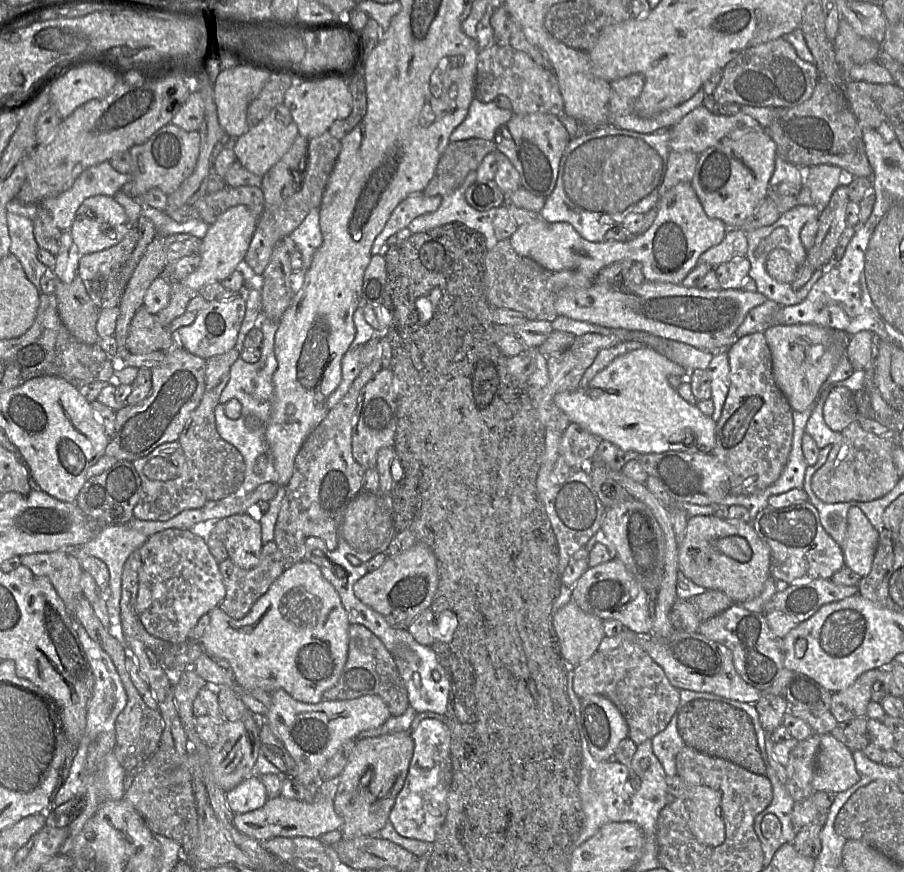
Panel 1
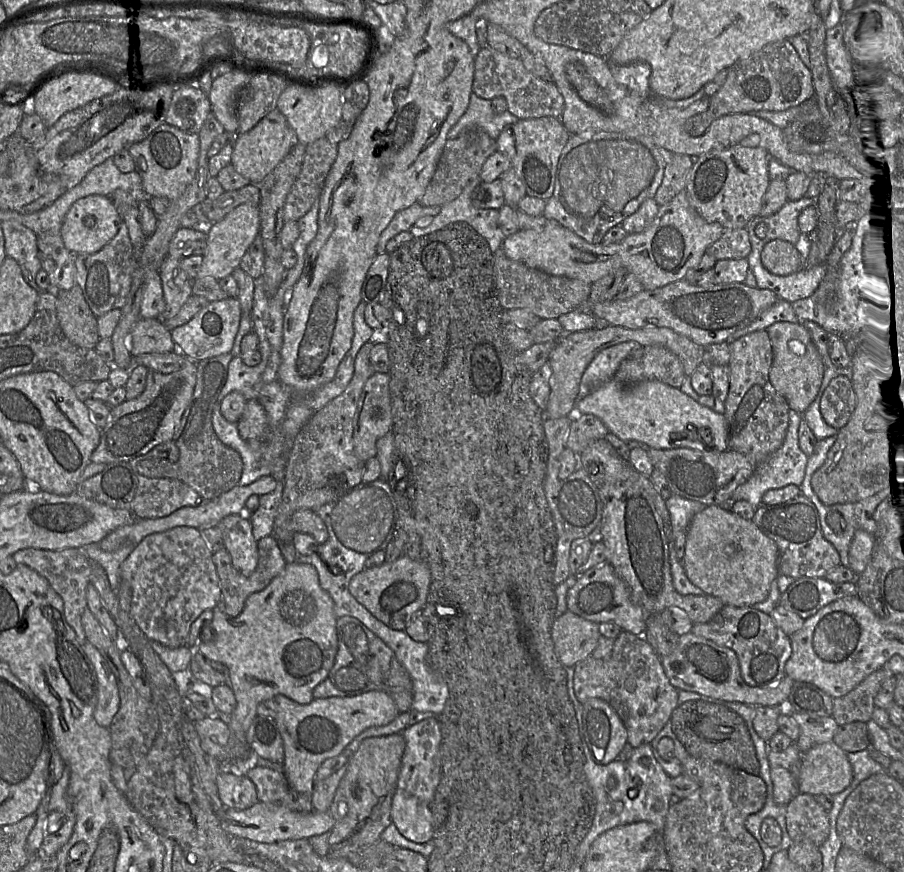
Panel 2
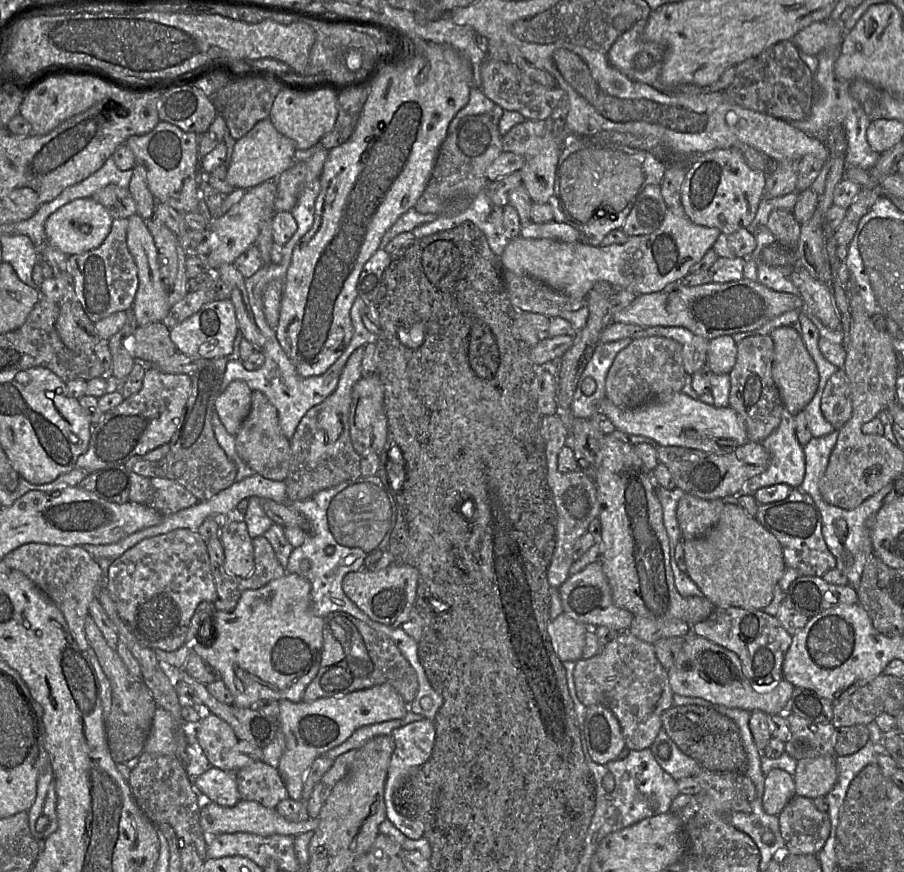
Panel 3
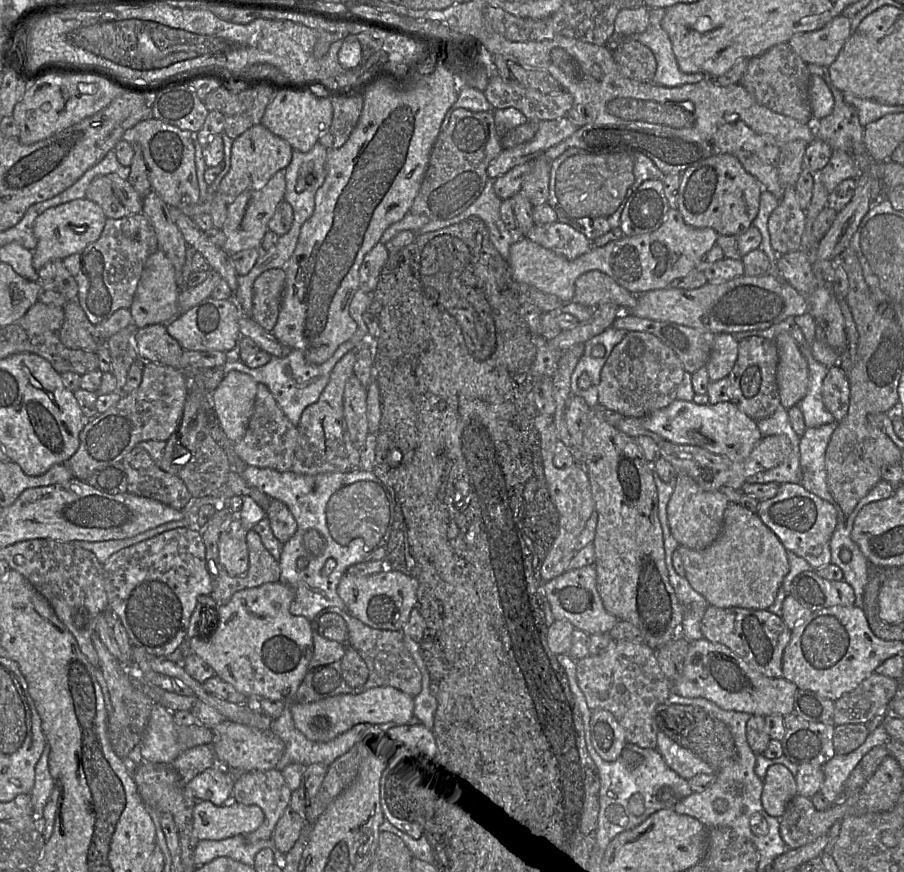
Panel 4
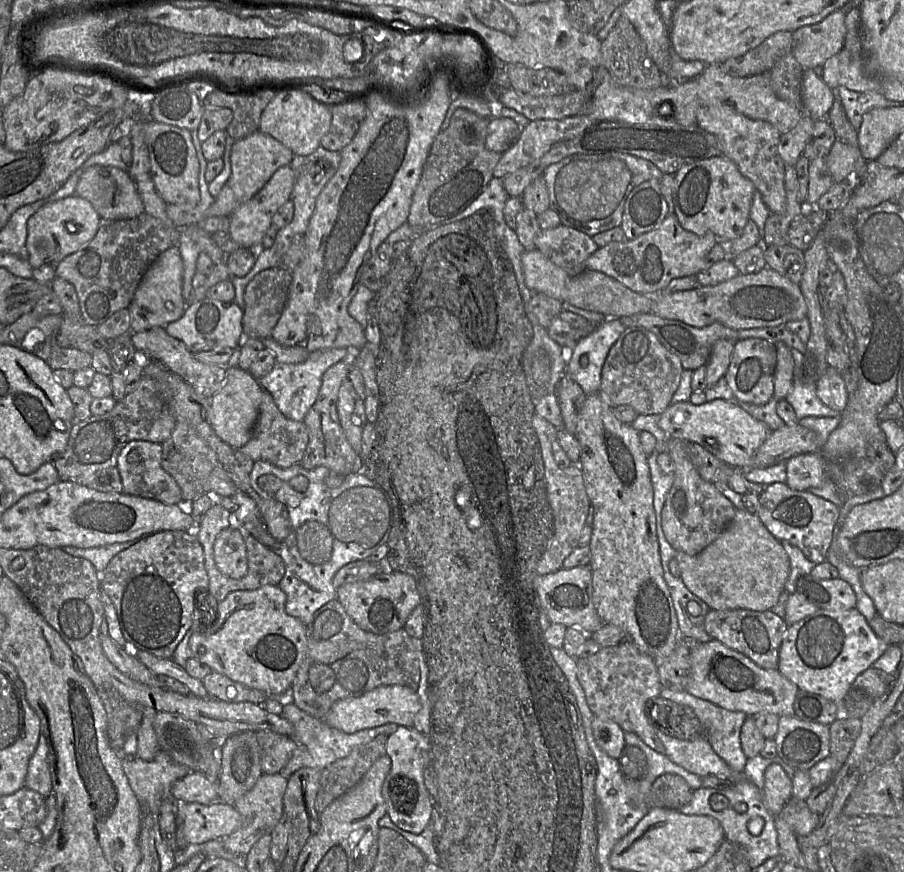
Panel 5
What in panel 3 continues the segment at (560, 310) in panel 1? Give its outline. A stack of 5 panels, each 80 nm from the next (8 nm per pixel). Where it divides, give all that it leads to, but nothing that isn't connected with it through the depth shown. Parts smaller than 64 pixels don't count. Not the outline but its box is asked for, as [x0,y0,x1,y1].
[612,278,803,340]

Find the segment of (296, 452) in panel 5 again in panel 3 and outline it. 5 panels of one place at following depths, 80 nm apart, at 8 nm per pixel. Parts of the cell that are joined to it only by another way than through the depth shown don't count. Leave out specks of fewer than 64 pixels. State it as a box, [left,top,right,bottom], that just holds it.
[235,391,291,481]

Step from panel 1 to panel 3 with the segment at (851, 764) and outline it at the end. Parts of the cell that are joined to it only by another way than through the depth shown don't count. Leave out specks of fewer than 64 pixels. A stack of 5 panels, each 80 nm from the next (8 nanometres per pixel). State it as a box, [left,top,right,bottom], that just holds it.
[794,756,838,799]

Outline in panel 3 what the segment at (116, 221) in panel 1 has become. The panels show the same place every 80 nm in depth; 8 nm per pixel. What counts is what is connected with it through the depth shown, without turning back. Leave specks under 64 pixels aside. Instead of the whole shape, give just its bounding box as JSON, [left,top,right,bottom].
[45,197,114,256]

